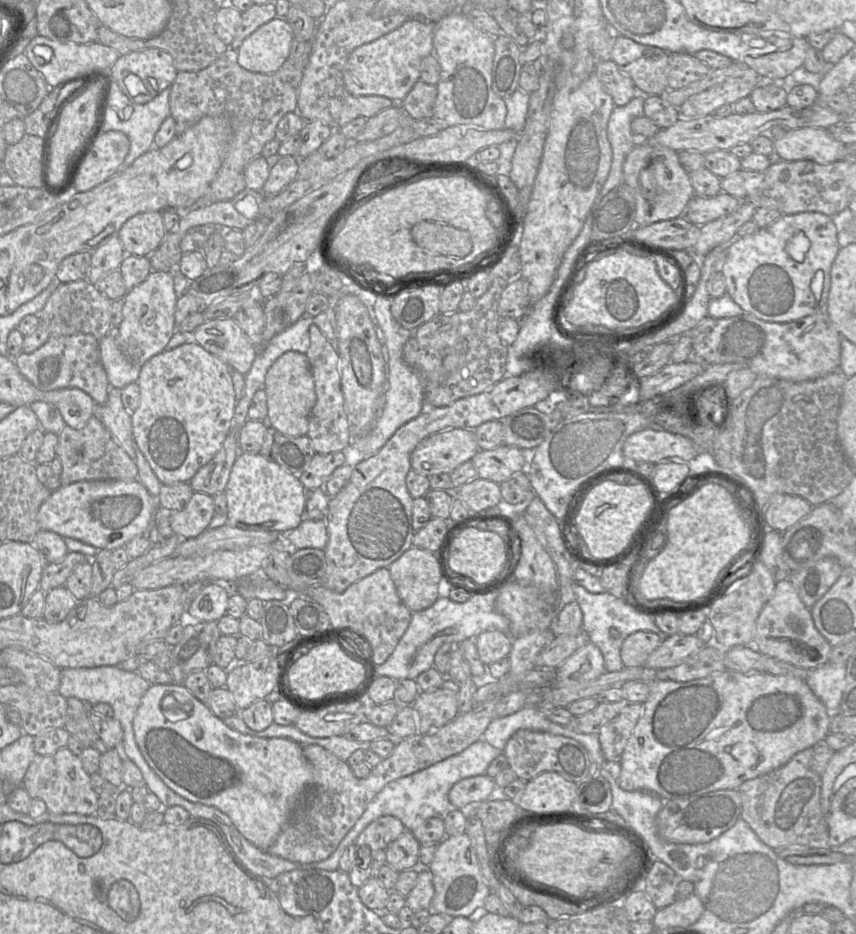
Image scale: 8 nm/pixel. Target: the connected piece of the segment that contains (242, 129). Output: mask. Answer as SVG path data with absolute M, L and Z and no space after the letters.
M228 47L218 59L204 69L199 71L178 71L170 87L170 116L176 122L177 135L182 134L204 116L225 118L231 126L231 143L228 145L226 157L207 193L195 203L193 208L230 200L243 191L246 188L244 172L247 165L261 155L266 143L275 138L276 128L282 117L287 113L297 112L298 86L303 77L303 70L300 67L294 67L286 60L276 72L262 74L242 68L237 59L237 50Z

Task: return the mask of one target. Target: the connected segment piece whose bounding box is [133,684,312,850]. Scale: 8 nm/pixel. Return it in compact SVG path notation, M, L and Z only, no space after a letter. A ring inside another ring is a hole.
M183 684L151 685L141 699L133 720L133 730L146 762L170 789L188 801L225 813L237 830L261 850L267 850L274 843L299 796L311 786L312 766L304 756L301 745L287 738L249 736L228 727ZM173 693L191 701L192 712L188 718L172 721L166 716L162 700Z

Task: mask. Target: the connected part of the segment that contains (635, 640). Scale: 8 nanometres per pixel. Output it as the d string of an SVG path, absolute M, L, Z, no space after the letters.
M636 631L623 642L620 655L624 667L644 666L648 656L661 644L660 637L650 631Z

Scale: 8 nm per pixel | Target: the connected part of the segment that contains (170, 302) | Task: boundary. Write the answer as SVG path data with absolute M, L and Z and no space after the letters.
M154 271L124 296L123 320L113 334L123 354L141 367L150 358L163 352L176 331L175 309L177 295L174 289L174 271Z

